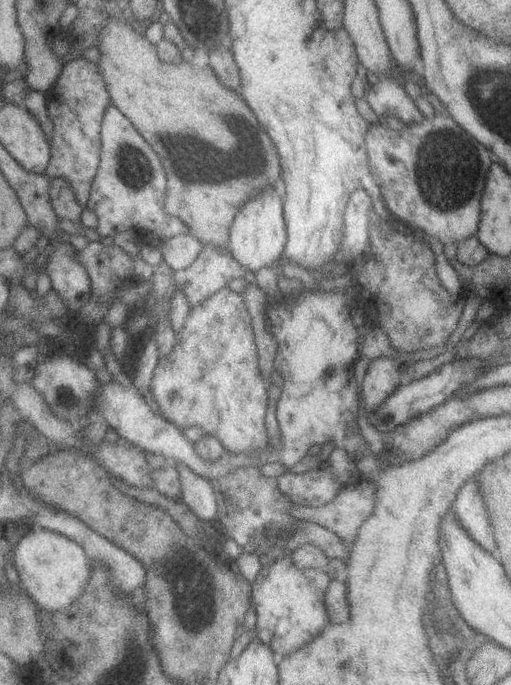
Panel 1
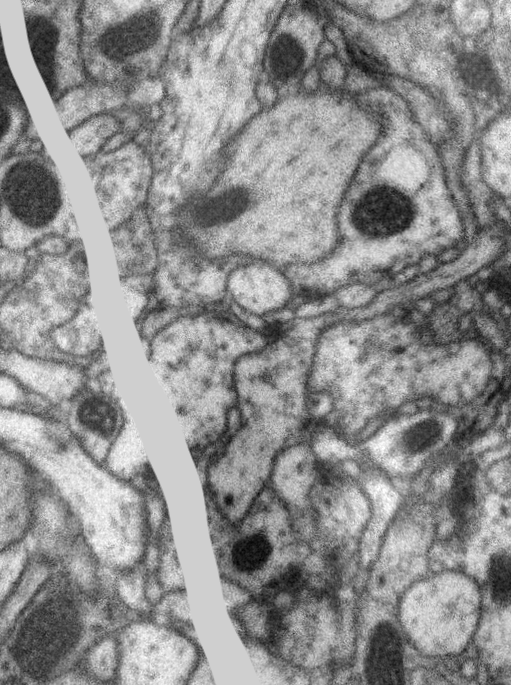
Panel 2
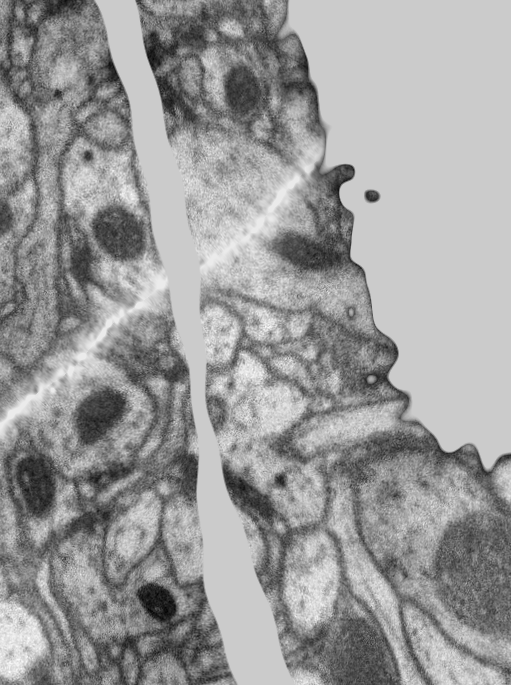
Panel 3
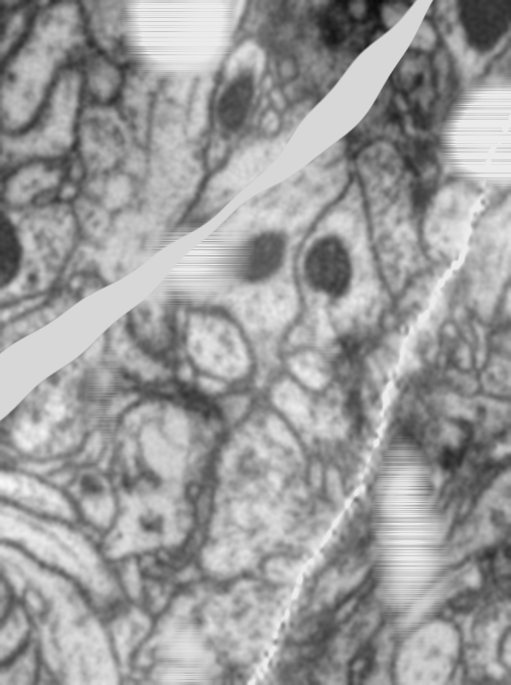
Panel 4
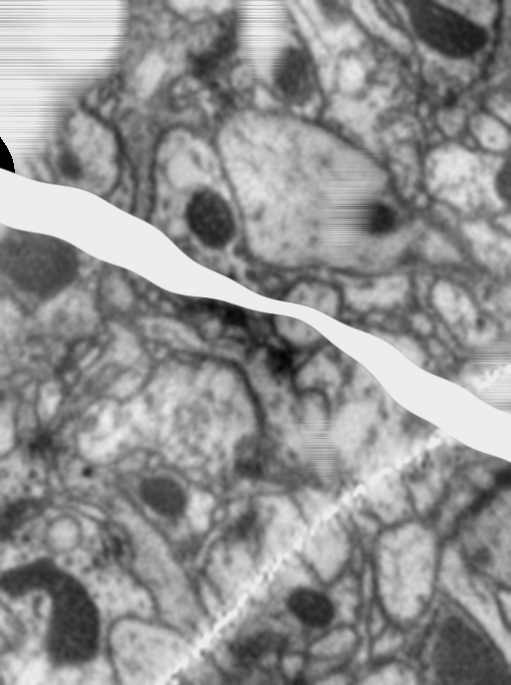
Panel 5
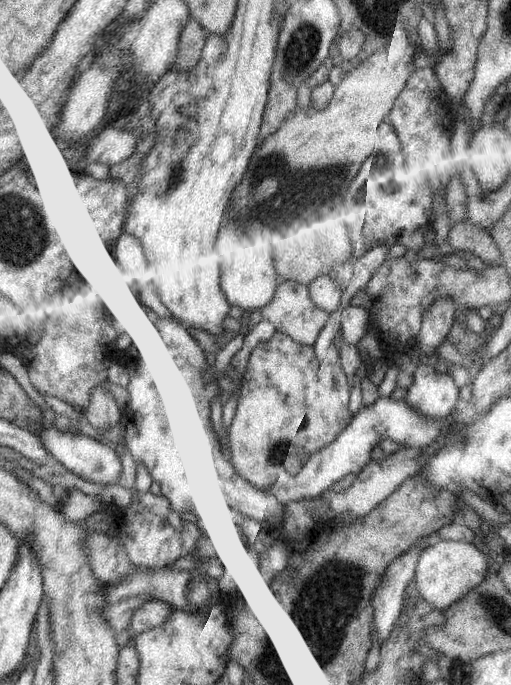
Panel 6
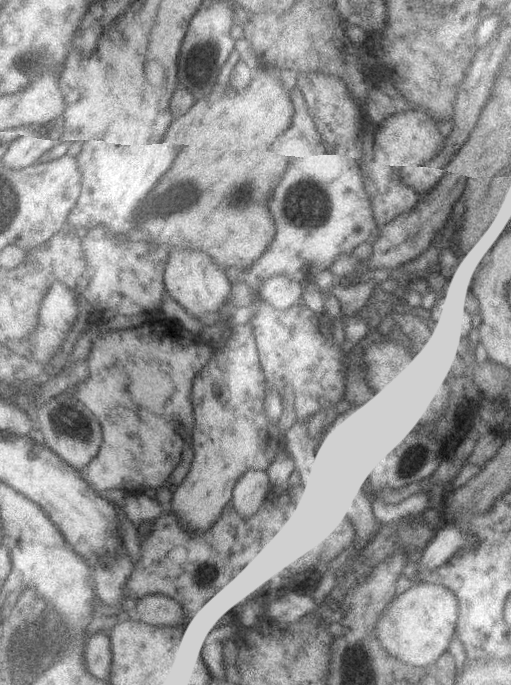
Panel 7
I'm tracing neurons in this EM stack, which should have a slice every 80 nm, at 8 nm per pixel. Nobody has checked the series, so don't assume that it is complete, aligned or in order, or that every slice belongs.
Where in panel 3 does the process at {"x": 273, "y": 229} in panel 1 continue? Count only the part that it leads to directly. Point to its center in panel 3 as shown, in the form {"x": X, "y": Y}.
{"x": 215, "y": 334}

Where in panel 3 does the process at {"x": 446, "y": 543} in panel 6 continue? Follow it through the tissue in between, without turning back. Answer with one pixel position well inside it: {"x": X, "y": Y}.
{"x": 0, "y": 638}

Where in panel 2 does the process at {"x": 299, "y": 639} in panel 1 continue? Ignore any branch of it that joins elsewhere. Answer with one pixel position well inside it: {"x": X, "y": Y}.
{"x": 155, "y": 661}

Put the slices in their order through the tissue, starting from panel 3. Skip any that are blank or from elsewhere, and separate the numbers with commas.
3, 5, 2, 7, 4, 1, 6

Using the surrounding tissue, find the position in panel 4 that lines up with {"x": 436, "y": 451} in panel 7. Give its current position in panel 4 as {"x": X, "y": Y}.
{"x": 437, "y": 487}

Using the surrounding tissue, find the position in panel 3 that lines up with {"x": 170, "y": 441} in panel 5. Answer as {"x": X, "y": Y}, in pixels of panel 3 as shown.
{"x": 46, "y": 423}

